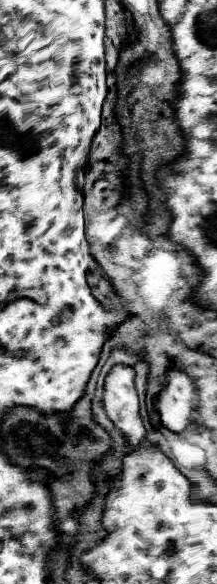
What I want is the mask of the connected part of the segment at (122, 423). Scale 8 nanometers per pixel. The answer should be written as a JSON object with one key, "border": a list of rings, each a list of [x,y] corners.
{"border":[[[113,367],[105,381],[105,411],[111,421],[129,437],[131,445],[137,445],[143,435],[143,423],[139,417],[137,391],[133,385],[133,369]]]}

